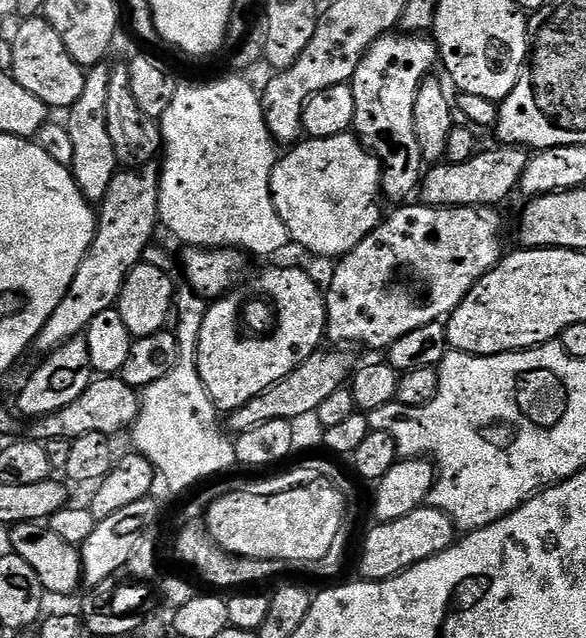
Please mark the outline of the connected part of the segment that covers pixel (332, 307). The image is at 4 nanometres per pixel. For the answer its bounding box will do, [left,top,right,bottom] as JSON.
[325,204,504,351]

